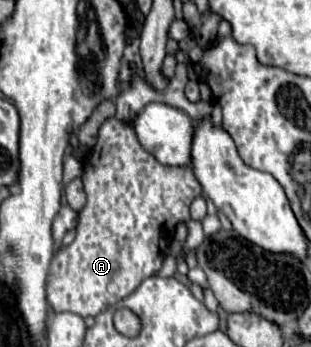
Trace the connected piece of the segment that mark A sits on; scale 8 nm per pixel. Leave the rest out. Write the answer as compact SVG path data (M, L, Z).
M117 117L107 119L99 129L99 139L85 163L83 185L87 205L79 211L77 237L69 247L63 247L51 261L47 275L47 301L61 313L71 311L81 317L95 317L119 299L127 297L135 287L161 269L165 249L173 241L175 227L189 221L189 205L201 195L201 185L189 167L161 165L149 151L145 151L135 135L131 123Z

